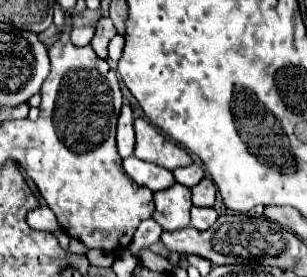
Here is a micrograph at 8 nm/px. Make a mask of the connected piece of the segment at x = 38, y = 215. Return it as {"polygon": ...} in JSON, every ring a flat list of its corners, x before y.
{"polygon":[[48,206,32,210,32,212,28,214,28,224,30,224,32,228,36,228,36,230,48,230,48,232,60,230,58,220,56,220,54,212,52,212]]}

